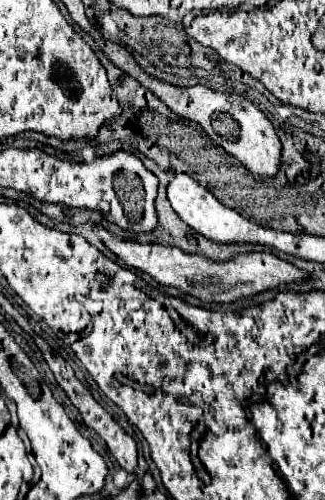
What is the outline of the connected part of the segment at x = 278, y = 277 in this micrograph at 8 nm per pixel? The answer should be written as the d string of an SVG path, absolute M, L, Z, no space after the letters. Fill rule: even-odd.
M96 223L92 225L92 231L102 239L102 243L116 253L126 265L136 267L148 275L152 275L160 285L178 287L184 293L190 293L202 301L218 301L218 303L230 303L240 297L250 297L254 293L274 289L280 283L292 283L306 277L304 271L296 269L288 261L282 261L274 257L272 253L264 251L252 251L252 253L238 253L228 261L214 261L206 259L204 255L186 253L178 247L162 245L162 243L138 243L138 241L124 241L112 235L104 225Z

